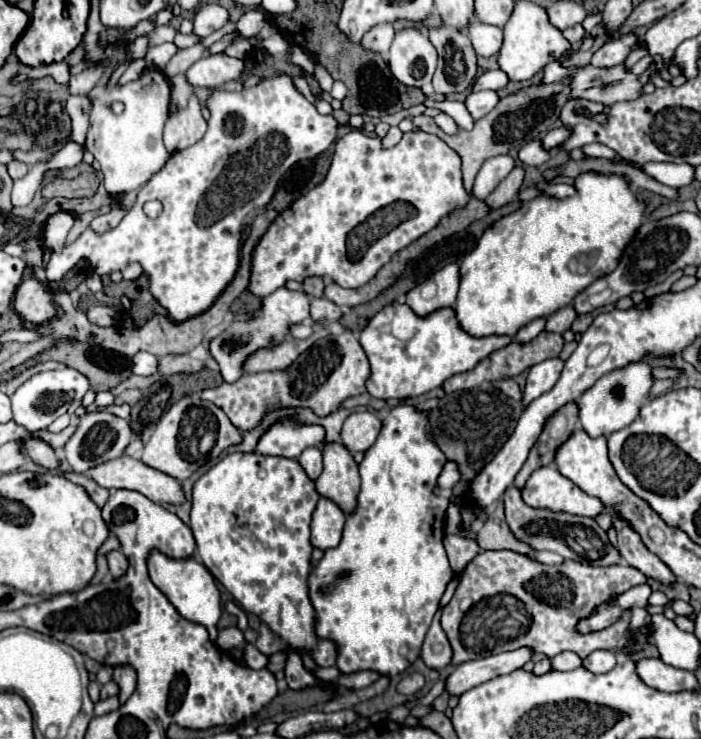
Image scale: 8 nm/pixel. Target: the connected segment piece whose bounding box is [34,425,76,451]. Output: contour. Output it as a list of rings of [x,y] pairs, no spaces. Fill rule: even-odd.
[[[70,425],[68,429],[64,429],[64,431],[58,433],[58,435],[52,435],[52,433],[48,433],[48,431],[38,431],[38,433],[34,433],[34,435],[46,439],[46,443],[50,443],[56,451],[60,451],[60,449],[66,445],[66,439],[70,439],[70,435],[74,433],[74,427],[76,427],[76,425]]]

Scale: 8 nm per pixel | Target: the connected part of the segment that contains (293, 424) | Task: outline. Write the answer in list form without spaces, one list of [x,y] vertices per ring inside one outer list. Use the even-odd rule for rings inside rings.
[[[282,417],[260,437],[256,451],[262,455],[280,455],[298,459],[308,447],[322,447],[326,431],[322,425],[298,423],[292,417]]]

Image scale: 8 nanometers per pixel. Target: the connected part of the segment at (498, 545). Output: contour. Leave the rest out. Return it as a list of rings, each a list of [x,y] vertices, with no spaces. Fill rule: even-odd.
[[[502,503],[496,507],[494,513],[488,515],[488,521],[478,529],[476,543],[484,551],[508,549],[508,551],[526,555],[530,559],[536,559],[536,551],[528,543],[522,543],[520,539],[516,539],[516,535],[510,531],[508,523],[504,521],[504,507],[502,507]]]

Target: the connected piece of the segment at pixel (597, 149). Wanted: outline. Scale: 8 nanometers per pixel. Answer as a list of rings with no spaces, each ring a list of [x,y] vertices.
[[[600,143],[585,145],[581,150],[585,155],[591,157],[600,157],[604,159],[612,159],[612,157],[616,157],[616,153],[614,153],[614,151],[610,151],[610,147],[606,147],[606,145],[602,145]]]

